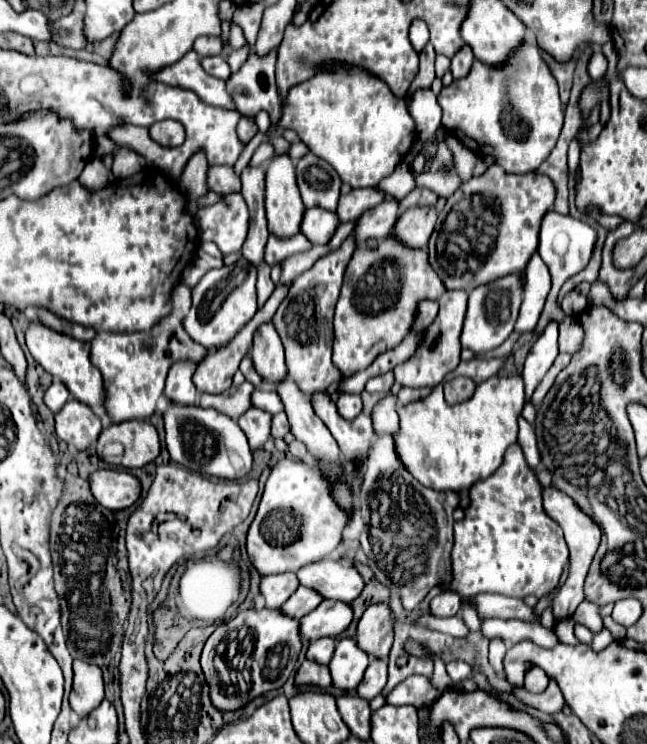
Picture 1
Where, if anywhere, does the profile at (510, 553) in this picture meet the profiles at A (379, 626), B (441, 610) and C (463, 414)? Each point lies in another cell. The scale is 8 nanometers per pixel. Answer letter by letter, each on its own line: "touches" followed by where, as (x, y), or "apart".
A: apart
B: touches (457, 592)
C: touches (494, 470)

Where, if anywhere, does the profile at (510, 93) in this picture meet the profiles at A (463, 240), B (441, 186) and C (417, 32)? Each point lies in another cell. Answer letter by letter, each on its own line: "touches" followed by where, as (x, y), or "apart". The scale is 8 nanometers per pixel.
A: touches (509, 171)
B: apart
C: apart

